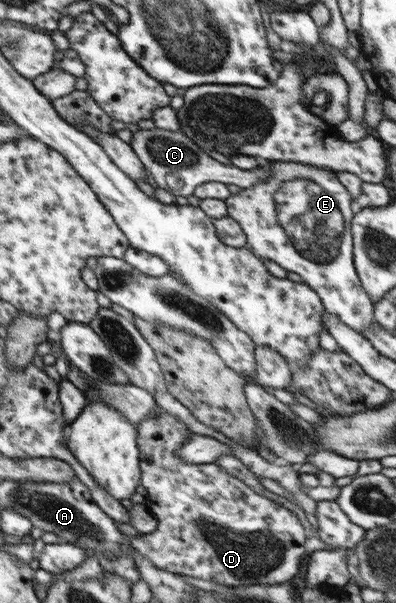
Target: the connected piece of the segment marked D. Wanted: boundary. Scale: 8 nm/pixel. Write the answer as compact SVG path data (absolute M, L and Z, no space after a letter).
M157 405L156 411L140 423L137 429L139 448L140 484L146 489L148 510L157 520L156 530L148 534L130 536L131 546L155 567L179 575L213 580L224 586L250 586L251 584L282 584L297 582L306 565L304 545L308 532L296 515L268 498L251 490L244 482L227 473L216 464L187 464L175 450L192 433L180 420Z

